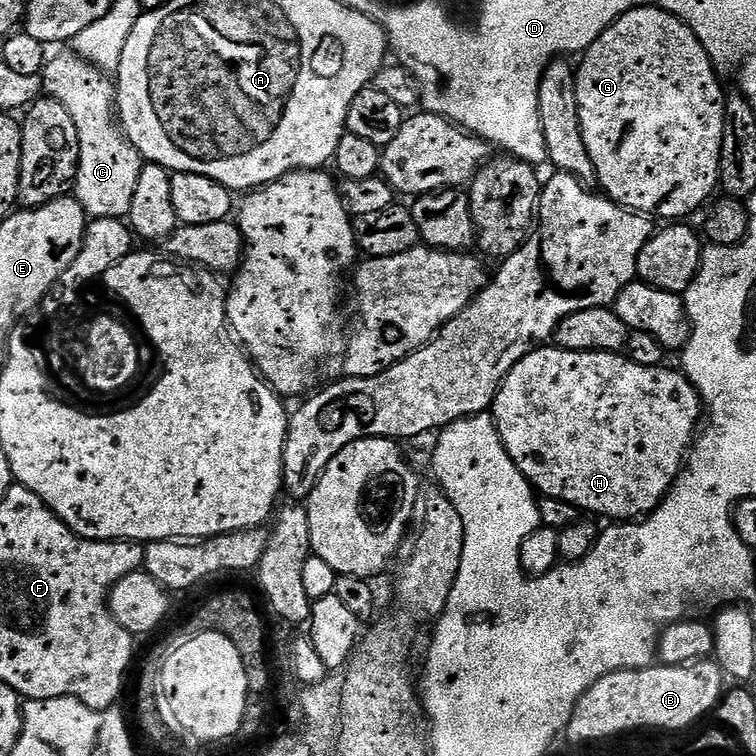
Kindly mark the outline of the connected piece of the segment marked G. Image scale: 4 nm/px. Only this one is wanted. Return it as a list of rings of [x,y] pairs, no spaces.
[[[647,7],[635,8],[618,19],[599,36],[587,52],[583,53],[581,64],[576,68],[576,93],[578,94],[578,118],[582,130],[582,142],[586,142],[586,150],[590,154],[590,162],[594,162],[594,170],[600,179],[599,187],[603,195],[623,208],[632,212],[639,212],[649,218],[661,216],[664,222],[680,222],[691,212],[696,212],[700,207],[713,199],[712,191],[717,191],[720,182],[720,151],[722,150],[722,134],[724,133],[724,101],[725,89],[720,89],[721,77],[712,65],[712,60],[706,54],[702,42],[684,23],[672,12],[661,8]]]

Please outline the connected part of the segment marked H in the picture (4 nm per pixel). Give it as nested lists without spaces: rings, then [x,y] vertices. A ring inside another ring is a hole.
[[[541,346],[529,356],[520,359],[510,370],[510,374],[506,374],[506,378],[500,383],[494,401],[494,419],[506,454],[510,454],[514,466],[522,470],[529,484],[541,497],[549,496],[558,498],[562,502],[570,502],[581,513],[591,514],[596,518],[609,516],[609,521],[612,522],[636,522],[653,512],[664,501],[665,494],[671,490],[672,483],[676,480],[690,451],[690,445],[697,435],[698,425],[702,420],[702,401],[696,393],[695,386],[683,371],[671,372],[668,366],[647,368],[635,364],[633,360],[628,359],[627,355],[619,352],[571,352],[555,346]]]

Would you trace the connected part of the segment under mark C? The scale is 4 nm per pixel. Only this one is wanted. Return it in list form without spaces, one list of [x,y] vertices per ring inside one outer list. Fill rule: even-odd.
[[[72,50],[51,57],[44,65],[41,78],[43,93],[66,106],[77,127],[79,168],[73,184],[73,197],[89,219],[125,219],[134,200],[144,159],[120,127],[115,111],[113,79]]]

